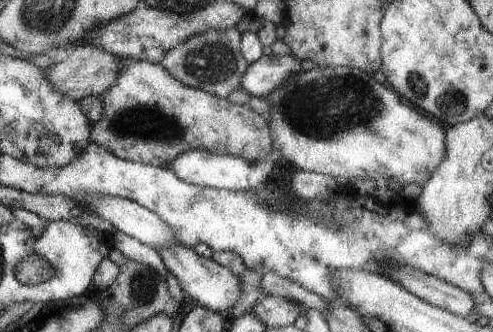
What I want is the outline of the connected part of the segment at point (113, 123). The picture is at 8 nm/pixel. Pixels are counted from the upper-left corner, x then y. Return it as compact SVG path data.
M123 58L124 66L116 82L97 97L102 102L102 116L90 127L90 143L100 145L116 158L162 167L176 156L190 150L205 150L215 155L232 155L258 162L274 148L265 117L246 105L231 104L200 89L184 86L172 78L159 64Z

